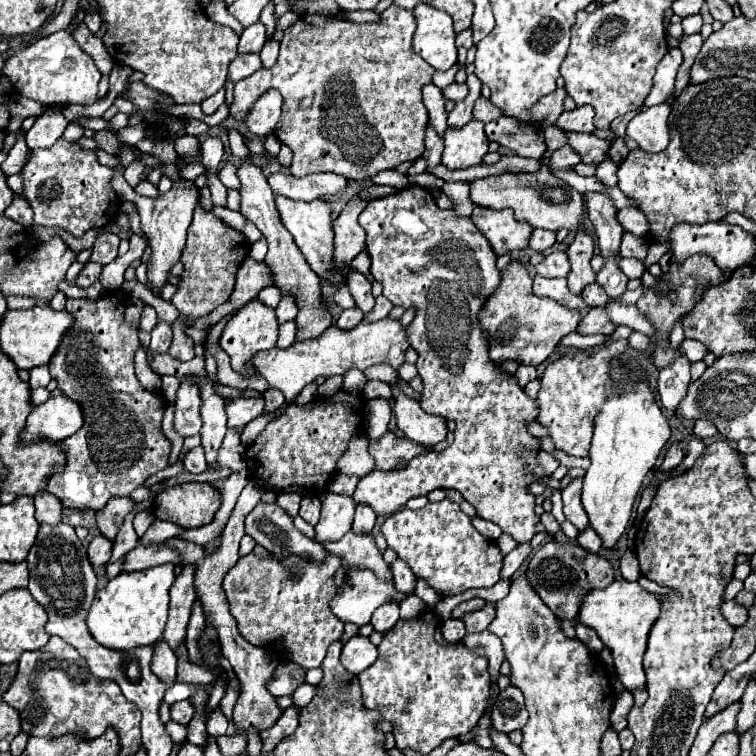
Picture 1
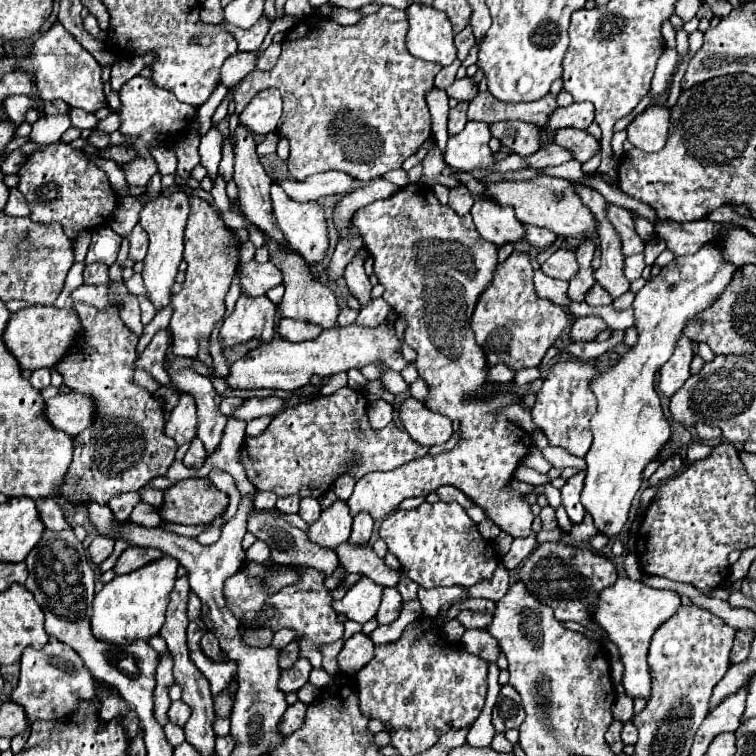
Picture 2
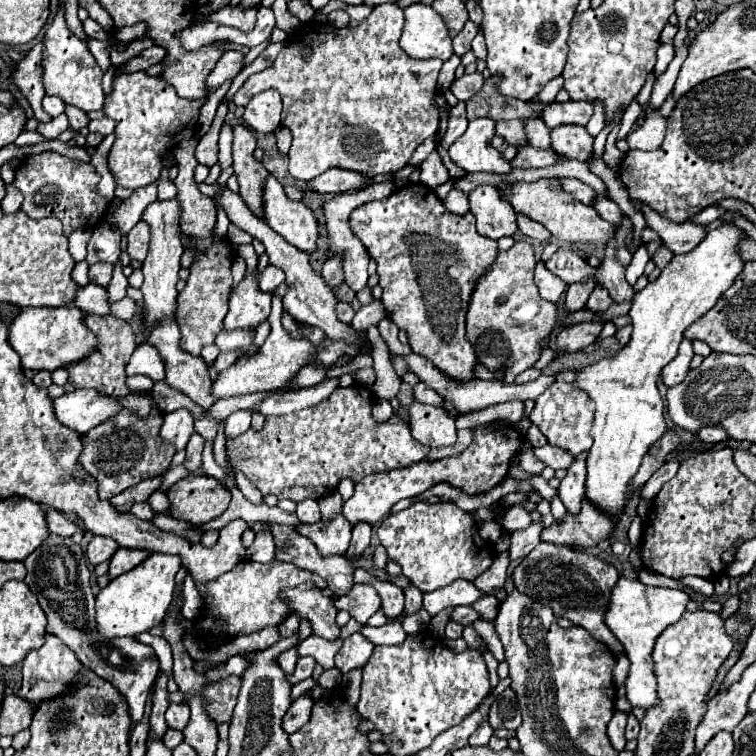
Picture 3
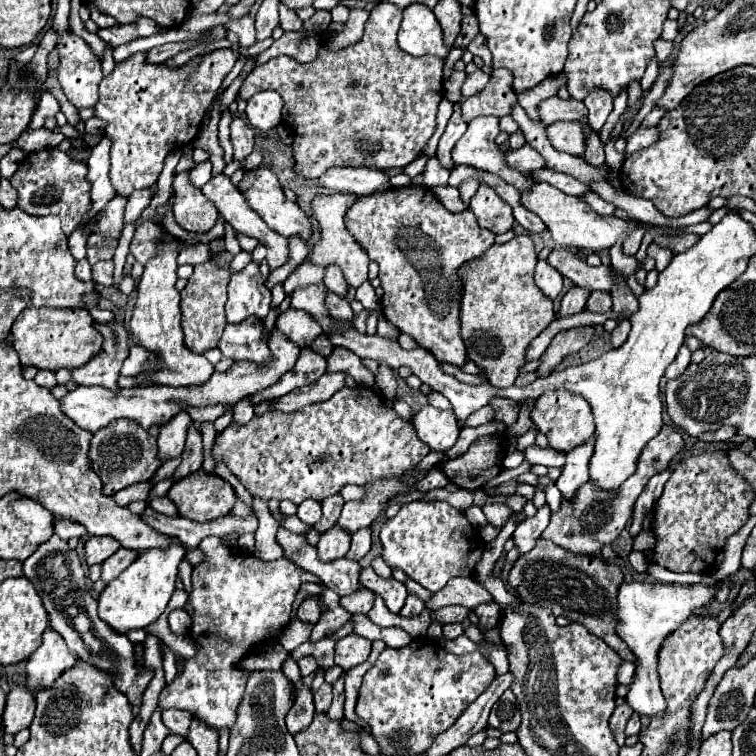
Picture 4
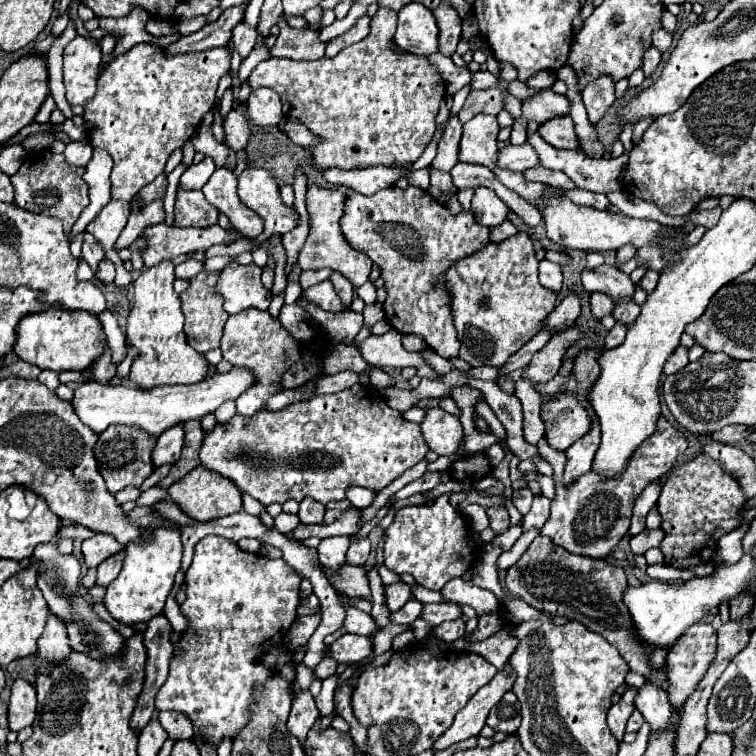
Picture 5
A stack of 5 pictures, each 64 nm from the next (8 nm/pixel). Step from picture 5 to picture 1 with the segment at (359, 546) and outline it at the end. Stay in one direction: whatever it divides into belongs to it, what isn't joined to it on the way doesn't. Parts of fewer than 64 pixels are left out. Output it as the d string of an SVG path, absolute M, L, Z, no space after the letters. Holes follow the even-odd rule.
M358 504L352 530L358 534L368 534L374 528L374 522L376 522L374 510L370 510L370 506L366 506L366 504Z

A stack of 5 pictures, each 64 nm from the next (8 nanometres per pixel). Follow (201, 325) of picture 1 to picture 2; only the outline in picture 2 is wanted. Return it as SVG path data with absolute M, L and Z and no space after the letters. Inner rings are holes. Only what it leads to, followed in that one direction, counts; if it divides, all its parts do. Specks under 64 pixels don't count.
M250 260L246 264L240 264L238 272L240 272L240 294L246 296L262 296L266 290L282 282L282 272L270 260L264 264Z

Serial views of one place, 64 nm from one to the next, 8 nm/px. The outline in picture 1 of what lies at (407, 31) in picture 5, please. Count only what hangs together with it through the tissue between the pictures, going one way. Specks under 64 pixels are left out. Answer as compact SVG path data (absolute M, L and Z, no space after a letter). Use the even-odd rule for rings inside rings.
M430 4L414 8L418 28L414 34L414 52L420 54L434 70L448 70L456 64L456 44L452 18Z

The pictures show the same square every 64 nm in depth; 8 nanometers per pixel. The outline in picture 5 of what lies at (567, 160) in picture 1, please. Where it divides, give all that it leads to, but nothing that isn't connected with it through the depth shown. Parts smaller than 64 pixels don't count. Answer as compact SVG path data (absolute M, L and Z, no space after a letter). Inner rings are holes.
M522 144L522 146L504 146L498 154L498 166L502 168L510 168L516 172L526 172L528 168L538 166L538 154L530 144Z

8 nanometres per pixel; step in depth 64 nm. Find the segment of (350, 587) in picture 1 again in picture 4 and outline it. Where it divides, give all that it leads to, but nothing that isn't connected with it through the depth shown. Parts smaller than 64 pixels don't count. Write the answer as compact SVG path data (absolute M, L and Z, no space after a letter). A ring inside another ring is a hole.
M360 588L354 594L342 596L340 598L340 606L344 610L348 610L350 614L368 614L370 608L372 608L372 604L374 604L374 598L376 598L376 594L372 590L368 590L368 588L362 590Z

